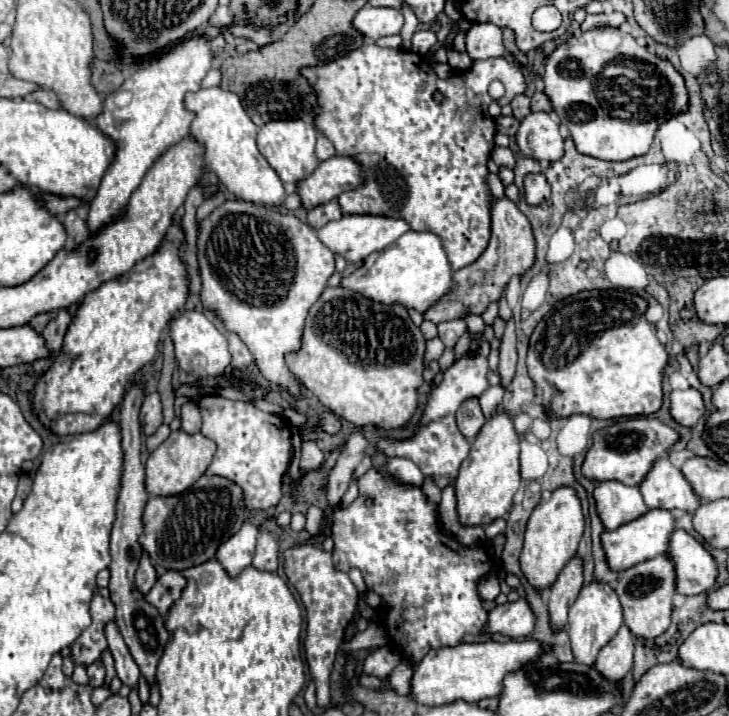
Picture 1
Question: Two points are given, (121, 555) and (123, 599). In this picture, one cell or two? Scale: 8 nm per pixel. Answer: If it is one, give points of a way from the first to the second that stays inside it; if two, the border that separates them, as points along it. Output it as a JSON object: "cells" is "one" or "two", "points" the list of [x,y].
{"cells":"one","points":[[121,577]]}

